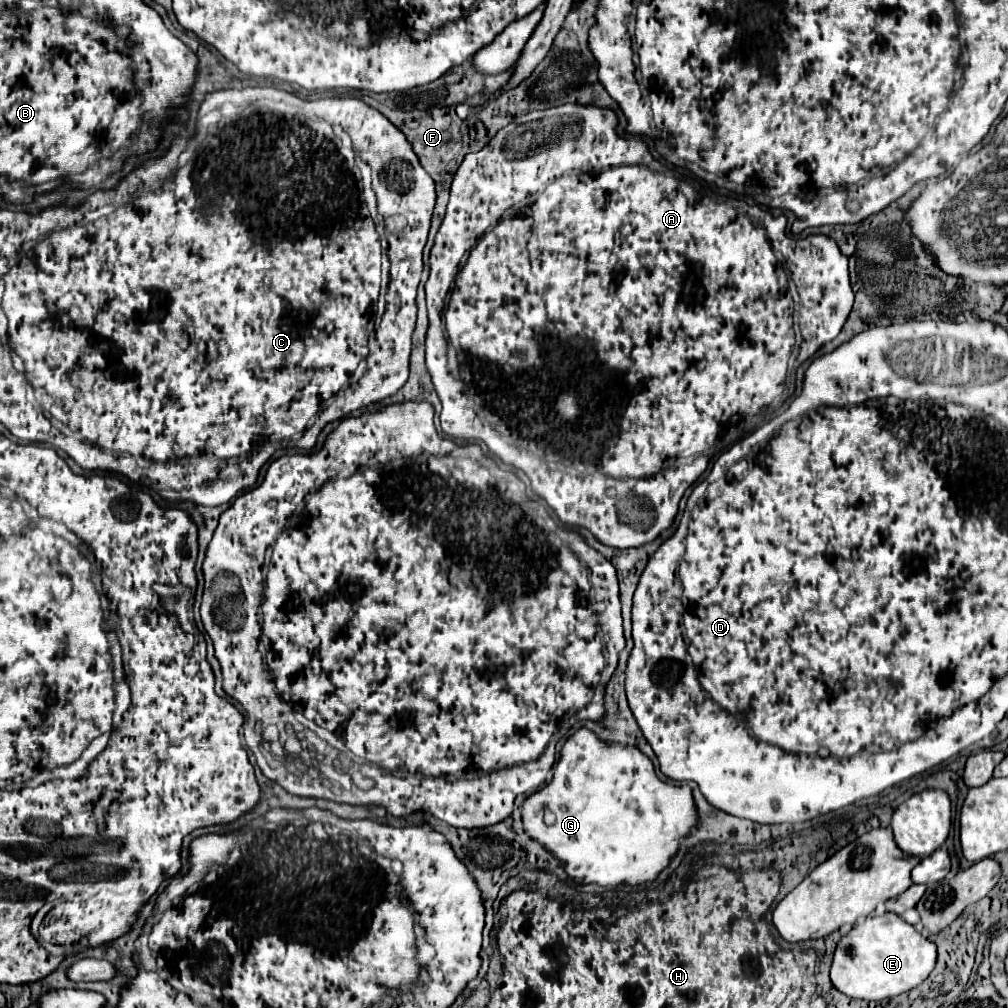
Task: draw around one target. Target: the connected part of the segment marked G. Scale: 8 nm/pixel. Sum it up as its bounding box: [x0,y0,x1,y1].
[522,727,700,887]

